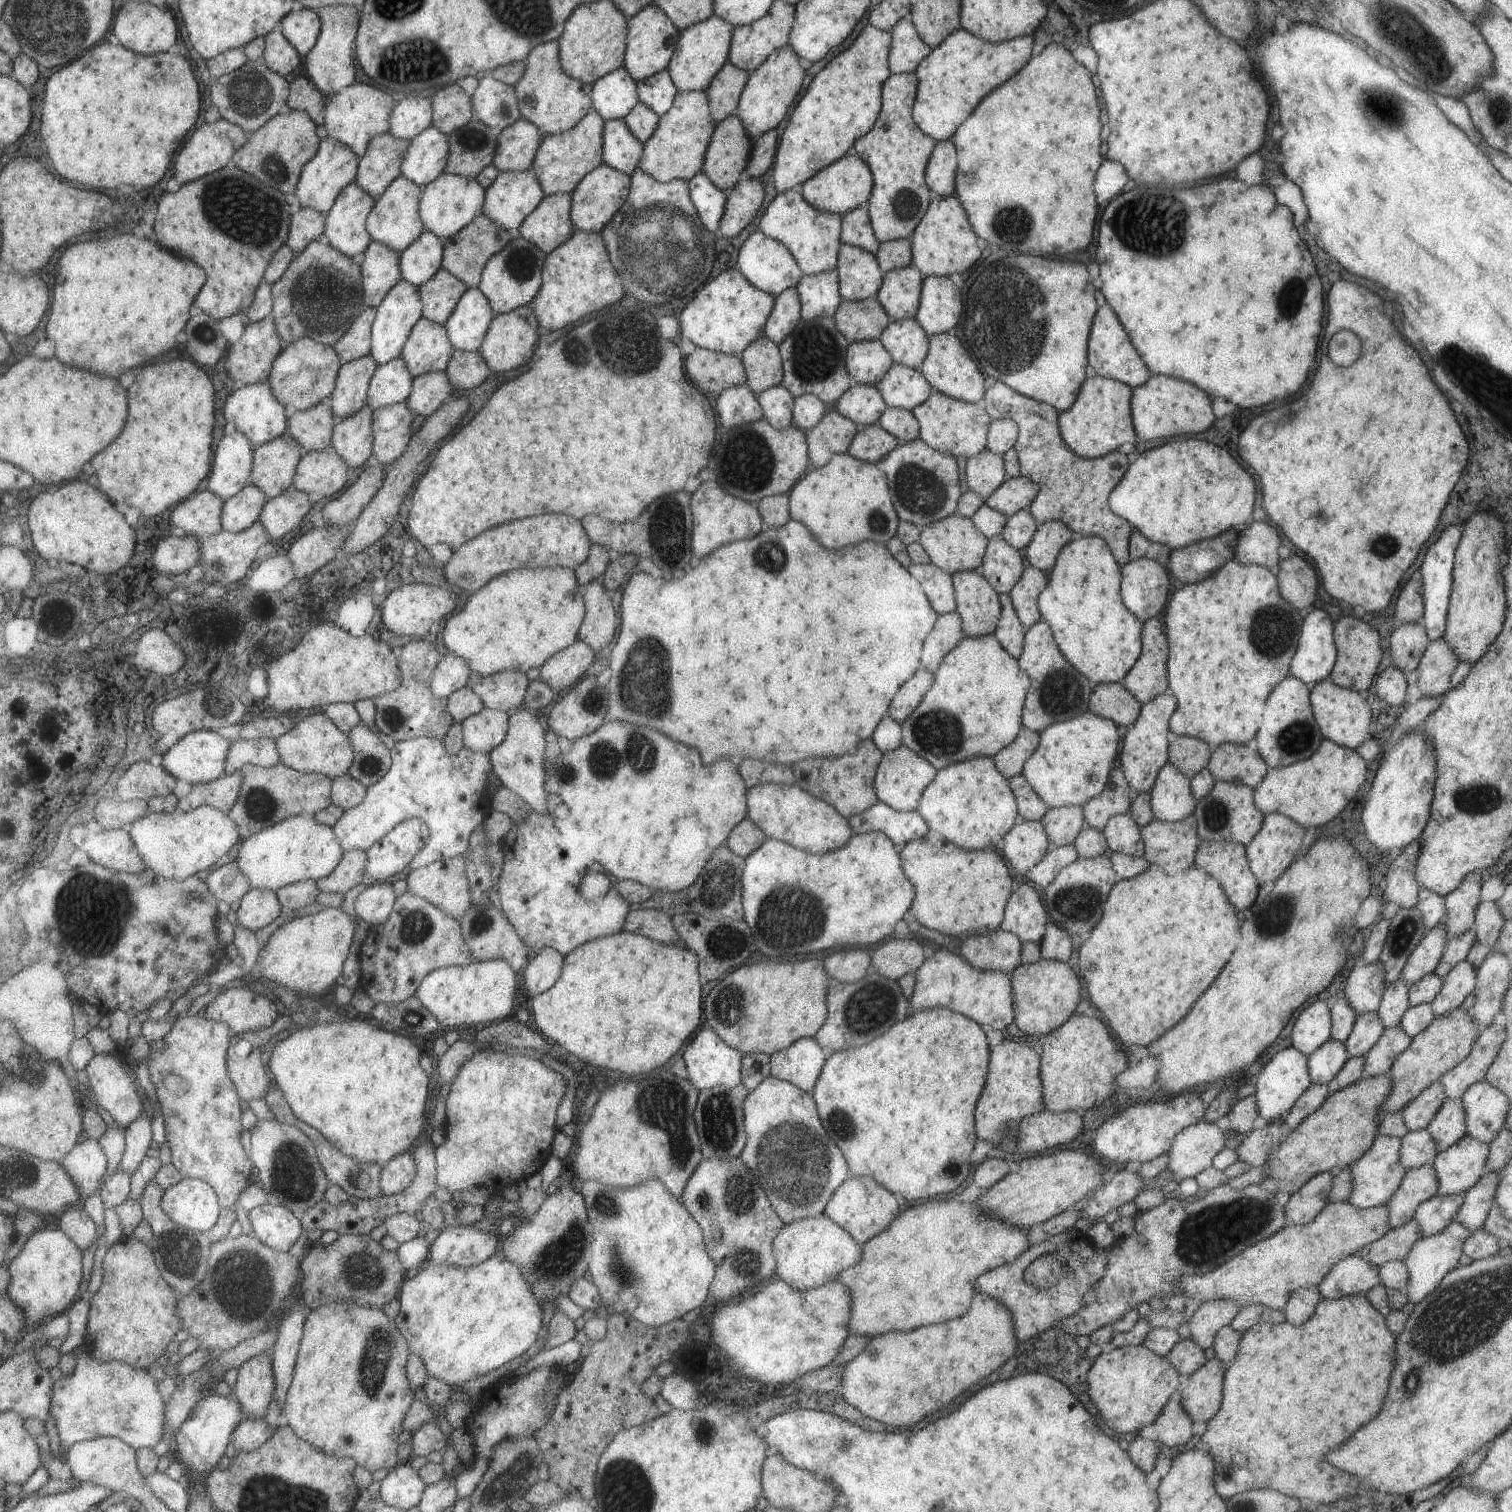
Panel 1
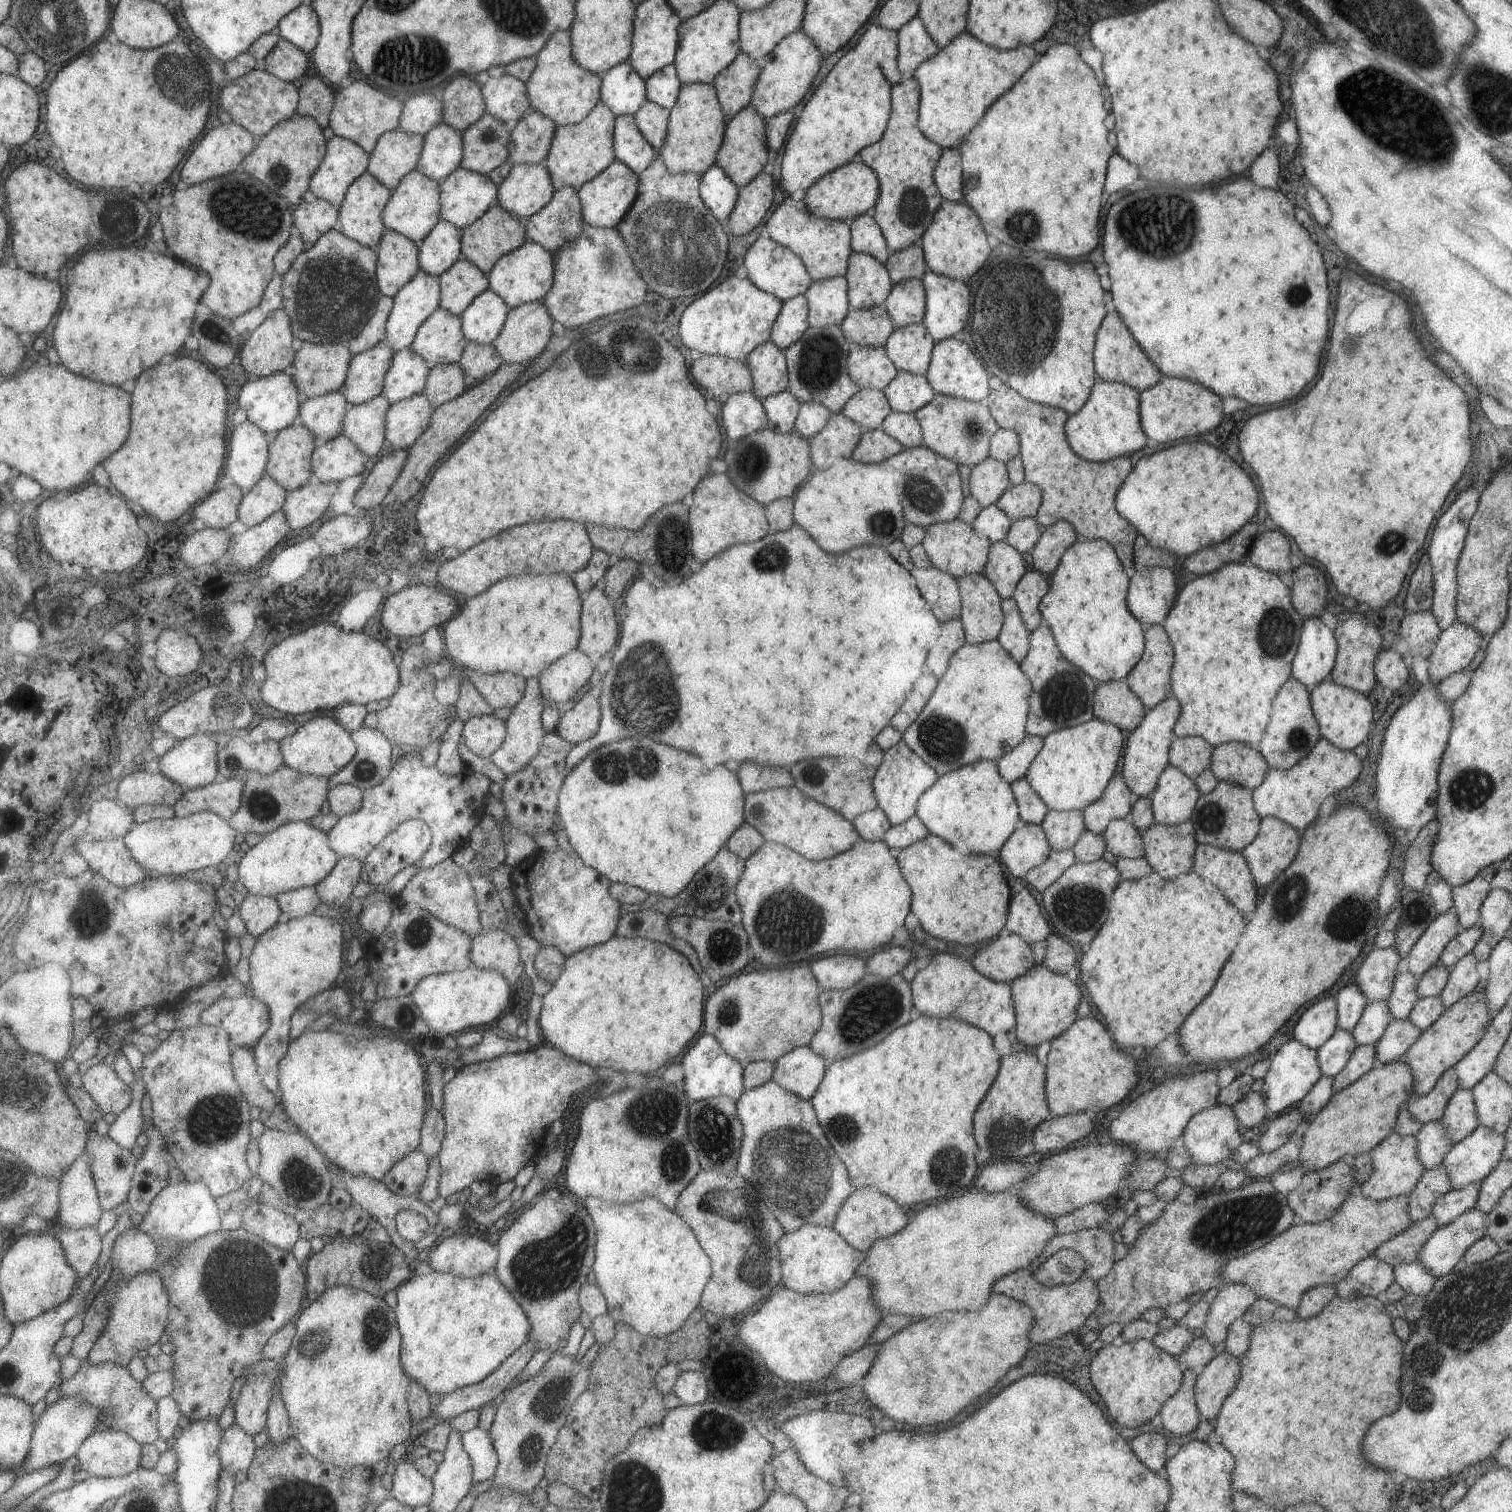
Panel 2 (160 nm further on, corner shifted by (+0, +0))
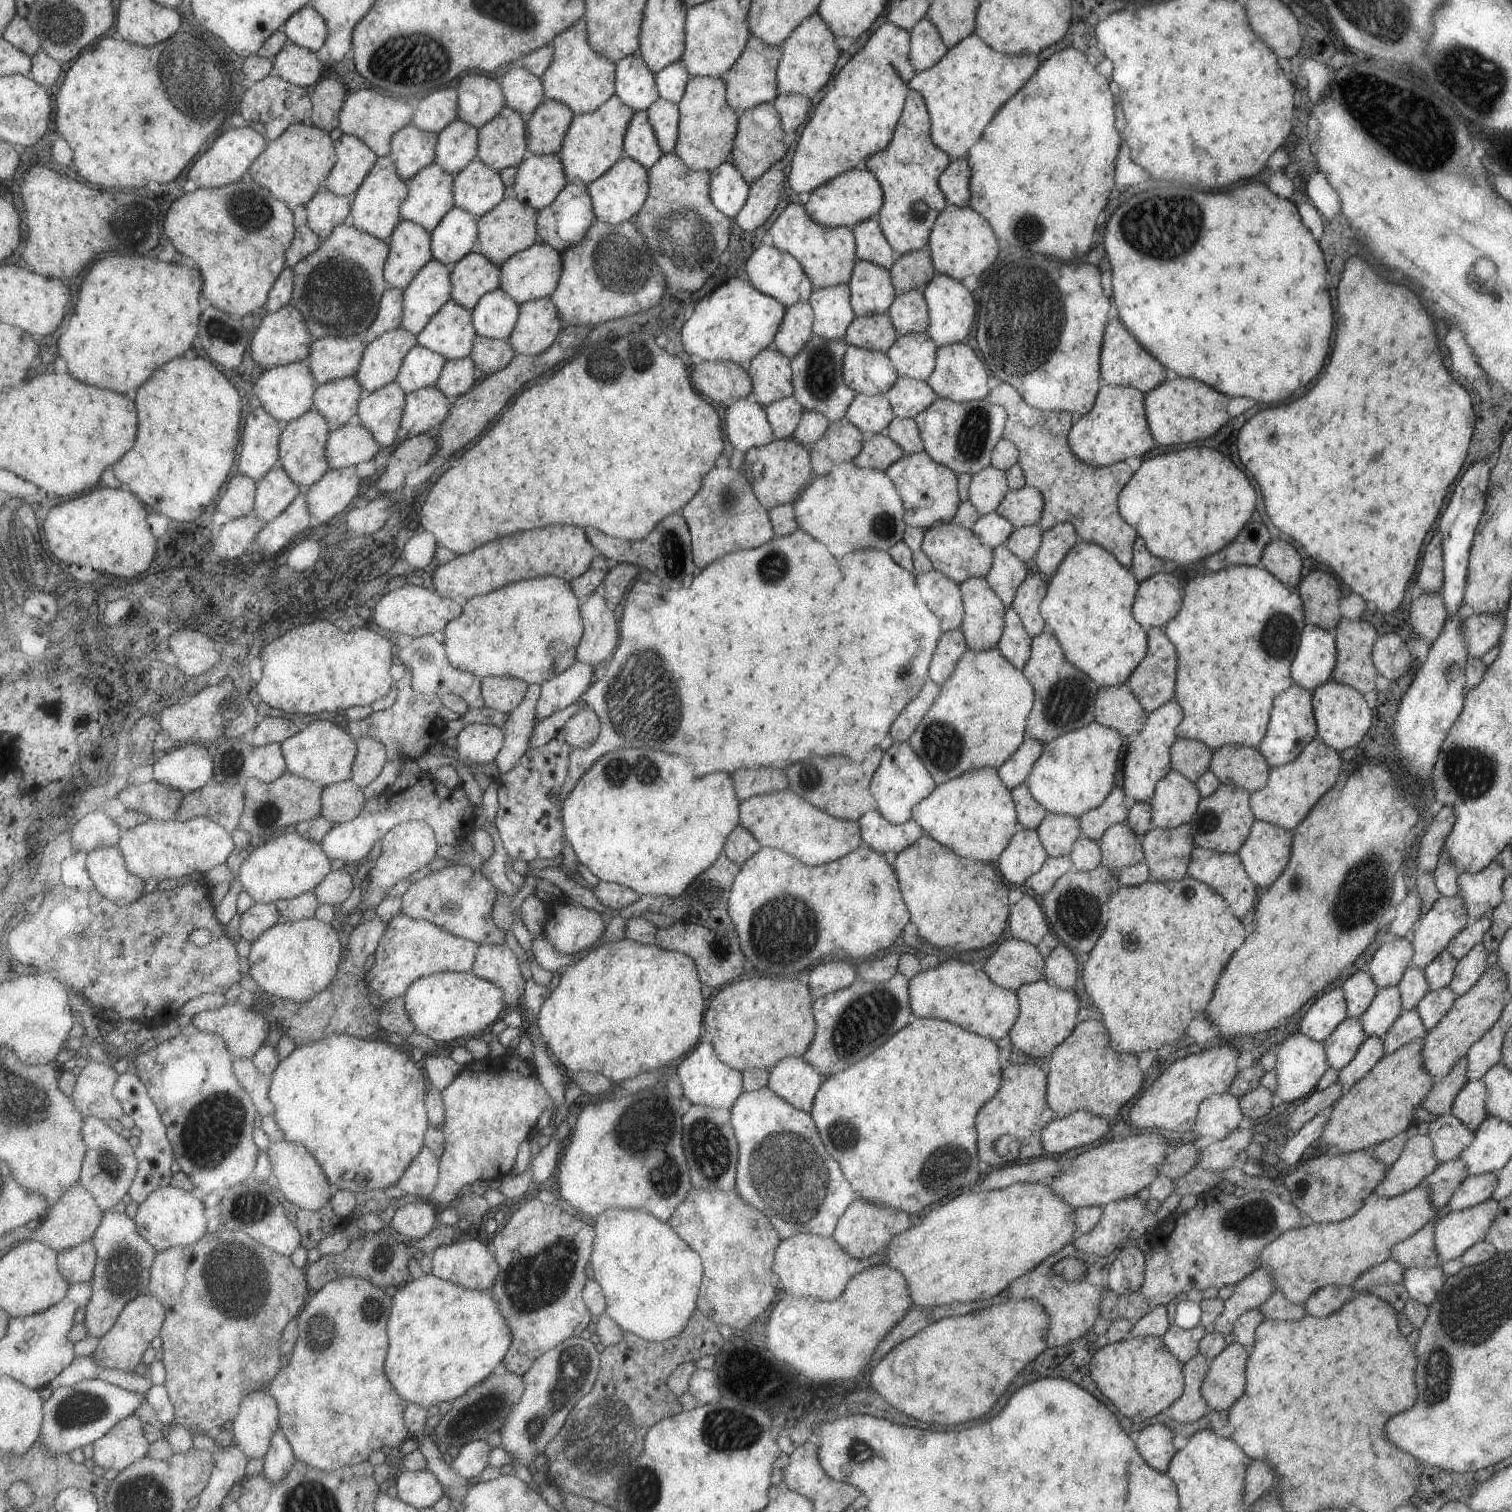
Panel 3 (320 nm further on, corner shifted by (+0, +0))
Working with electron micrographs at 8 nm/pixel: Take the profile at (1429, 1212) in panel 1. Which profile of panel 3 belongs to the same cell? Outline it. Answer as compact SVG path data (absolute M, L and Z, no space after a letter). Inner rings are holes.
M1496 1173L1467 1175L1465 1180L1458 1184L1447 1206L1451 1211L1458 1211L1479 1204L1491 1196L1497 1181Z

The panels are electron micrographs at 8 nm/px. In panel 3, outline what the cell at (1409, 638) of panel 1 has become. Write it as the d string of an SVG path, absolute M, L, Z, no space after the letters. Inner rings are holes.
M1421 593L1410 602L1411 632L1422 636L1430 646L1432 640L1439 634L1446 615L1446 608L1439 593Z

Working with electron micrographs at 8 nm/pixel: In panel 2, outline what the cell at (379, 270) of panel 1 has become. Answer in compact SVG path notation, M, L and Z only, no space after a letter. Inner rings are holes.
M387 228L378 250L377 280L383 295L395 297L420 272L421 247L412 238Z

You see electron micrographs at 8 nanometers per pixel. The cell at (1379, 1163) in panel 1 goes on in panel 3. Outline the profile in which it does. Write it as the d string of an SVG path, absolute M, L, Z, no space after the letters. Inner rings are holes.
M1427 1135L1407 1138L1399 1158L1389 1166L1385 1178L1374 1188L1374 1193L1385 1198L1404 1193L1421 1183L1438 1164Z

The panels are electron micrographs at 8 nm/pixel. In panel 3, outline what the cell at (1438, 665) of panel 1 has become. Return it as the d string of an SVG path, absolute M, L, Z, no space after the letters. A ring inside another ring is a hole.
M1472 613L1462 621L1462 635L1469 657L1481 657L1500 641L1504 614Z

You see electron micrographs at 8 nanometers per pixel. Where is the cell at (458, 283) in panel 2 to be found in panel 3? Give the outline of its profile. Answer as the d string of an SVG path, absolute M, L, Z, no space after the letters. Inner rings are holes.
M469 253L453 266L452 300L470 311L485 293L500 286L500 267L481 253Z

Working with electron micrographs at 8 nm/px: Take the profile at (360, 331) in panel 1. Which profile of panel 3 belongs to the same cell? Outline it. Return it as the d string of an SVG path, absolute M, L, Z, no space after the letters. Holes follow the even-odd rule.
M389 286L384 292L380 311L377 313L375 322L362 334L368 345L377 340L382 334L398 329L404 319L404 290Z

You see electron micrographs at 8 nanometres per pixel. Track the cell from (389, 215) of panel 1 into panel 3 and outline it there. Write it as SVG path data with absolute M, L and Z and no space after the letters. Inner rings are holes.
M433 163L426 166L415 177L408 180L409 196L401 207L403 220L413 221L432 233L447 216L447 213L456 207L454 186L456 176L445 170L440 164Z

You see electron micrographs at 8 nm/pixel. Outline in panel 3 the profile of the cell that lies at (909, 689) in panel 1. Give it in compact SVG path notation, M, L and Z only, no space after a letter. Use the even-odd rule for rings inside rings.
M928 678L921 687L921 692L907 703L907 706L901 710L901 714L898 714L891 723L888 732L893 742L904 743L908 740L925 716L925 712L931 708L937 694L939 694L939 686Z

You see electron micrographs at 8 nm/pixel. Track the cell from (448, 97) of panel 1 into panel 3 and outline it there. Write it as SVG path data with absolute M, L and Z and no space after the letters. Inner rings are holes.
M466 74L457 87L460 117L478 129L505 107L504 93L498 79L481 74Z

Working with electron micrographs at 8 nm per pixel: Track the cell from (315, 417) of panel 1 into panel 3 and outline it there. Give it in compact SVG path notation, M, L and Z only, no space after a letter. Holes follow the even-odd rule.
M357 375L338 378L317 387L314 409L328 418L331 432L356 421L360 400L366 395Z

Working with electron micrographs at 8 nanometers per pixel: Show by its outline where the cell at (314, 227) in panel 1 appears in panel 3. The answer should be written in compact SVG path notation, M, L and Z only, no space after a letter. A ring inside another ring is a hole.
M327 188L321 189L307 206L307 223L324 243L339 225L348 224L352 214L352 200Z

